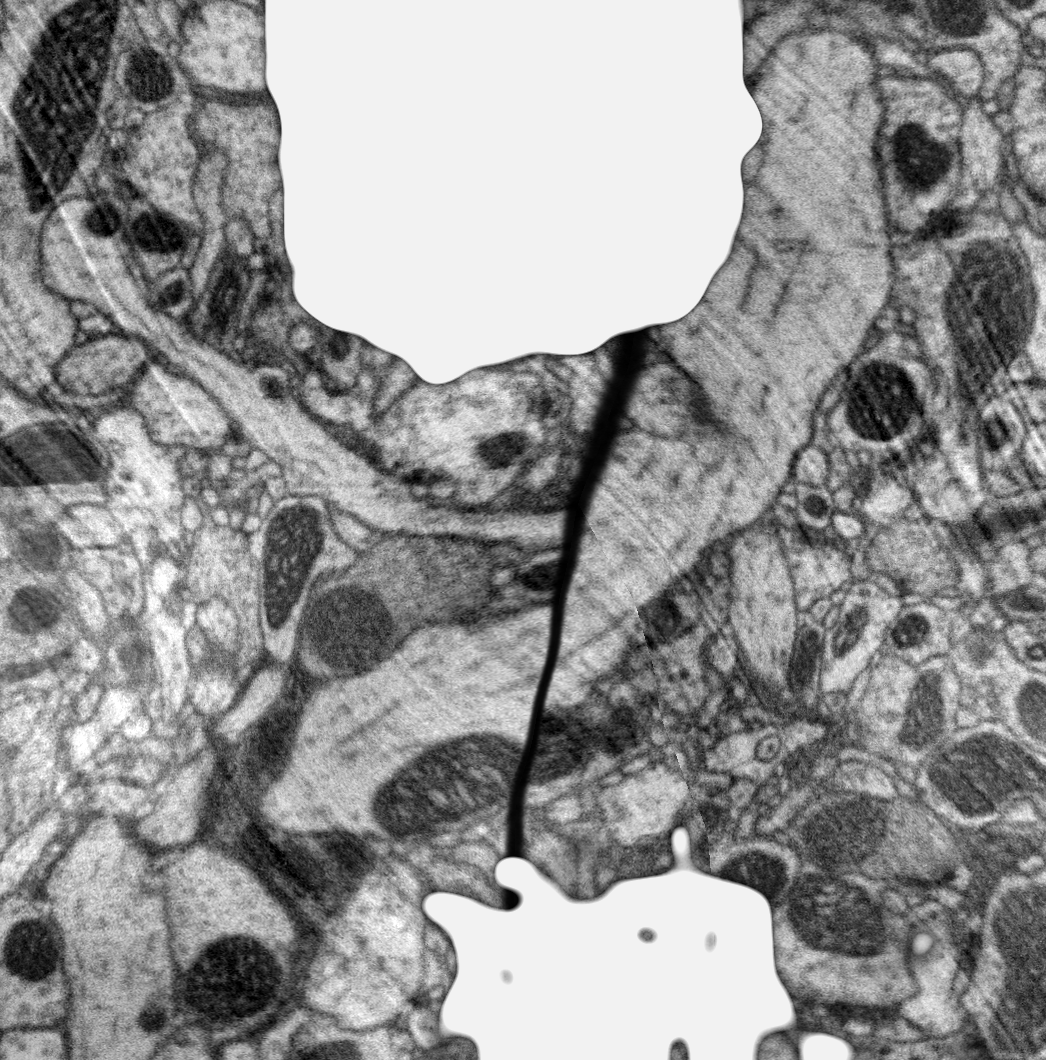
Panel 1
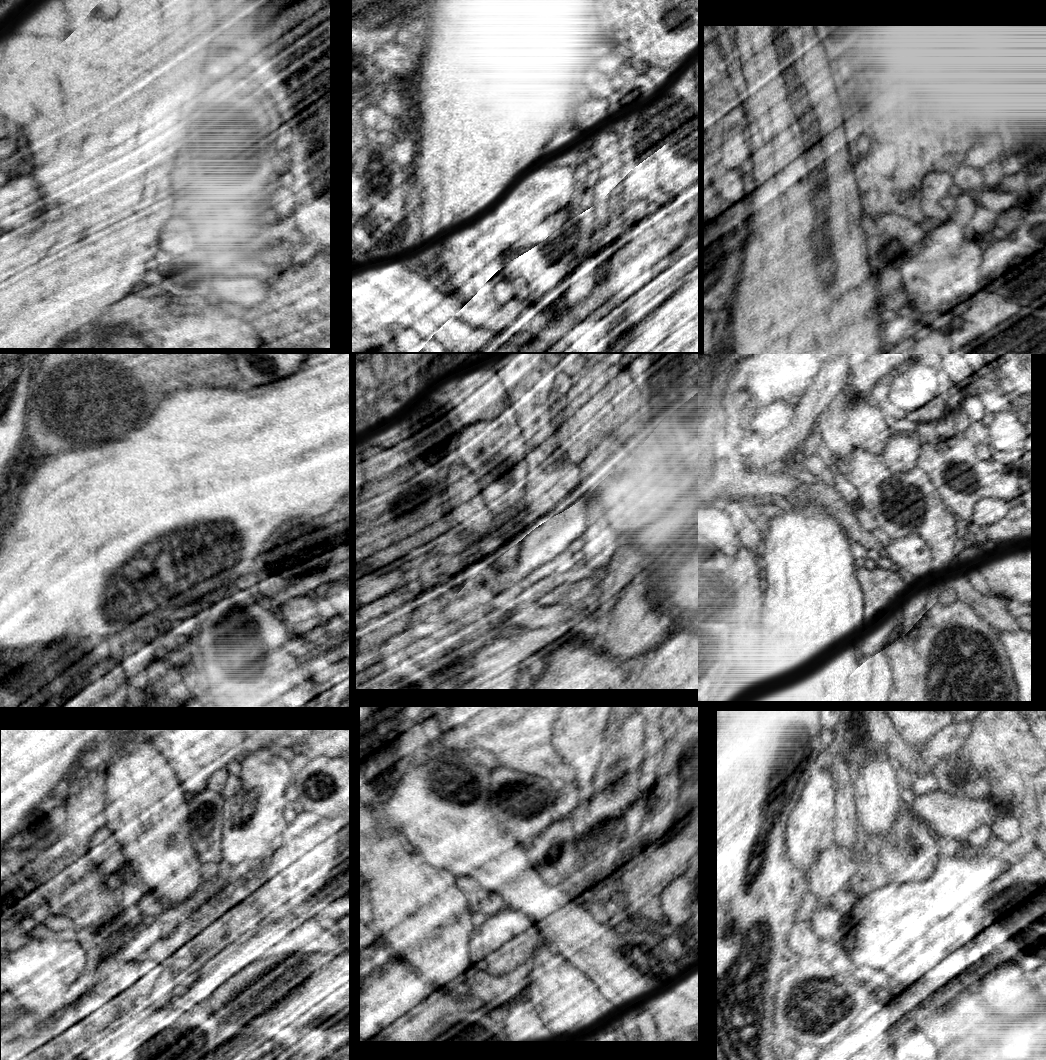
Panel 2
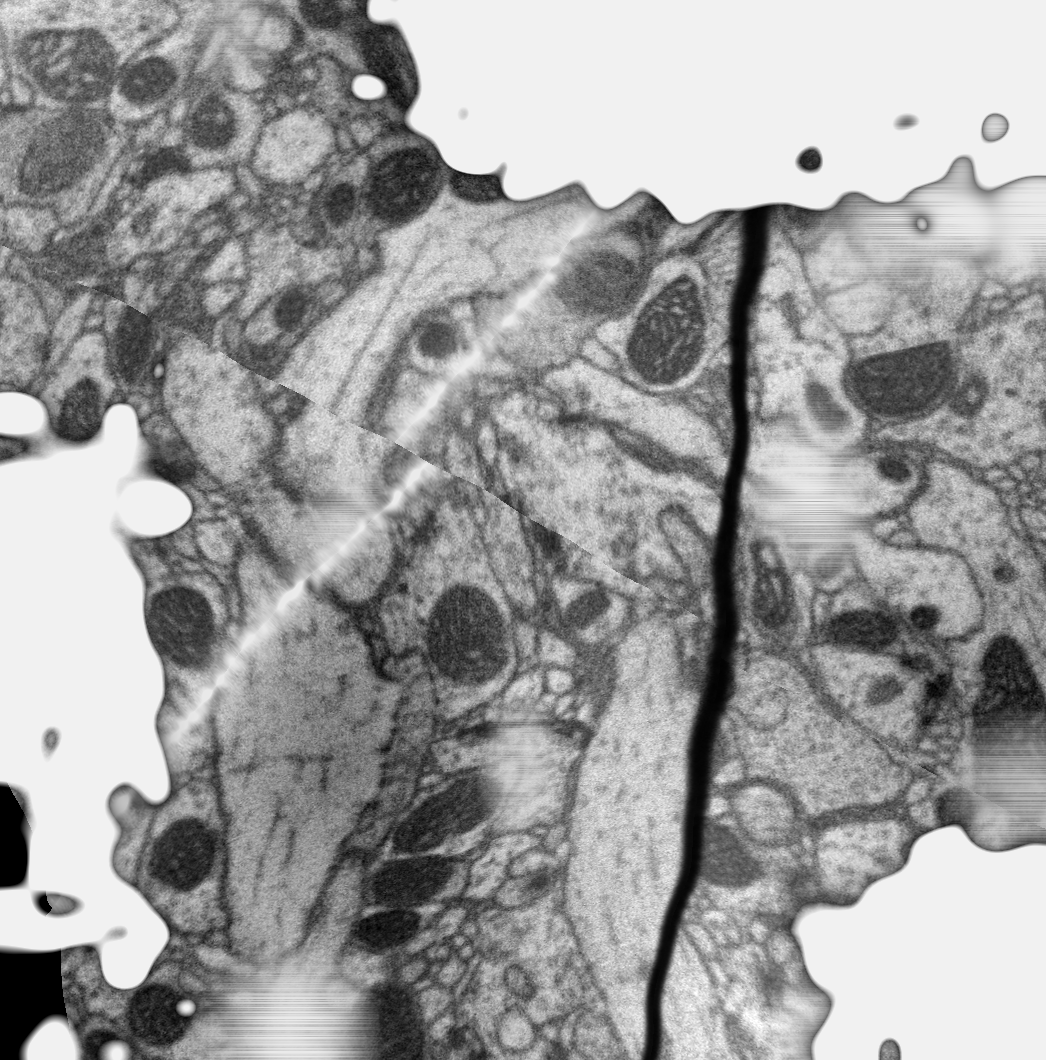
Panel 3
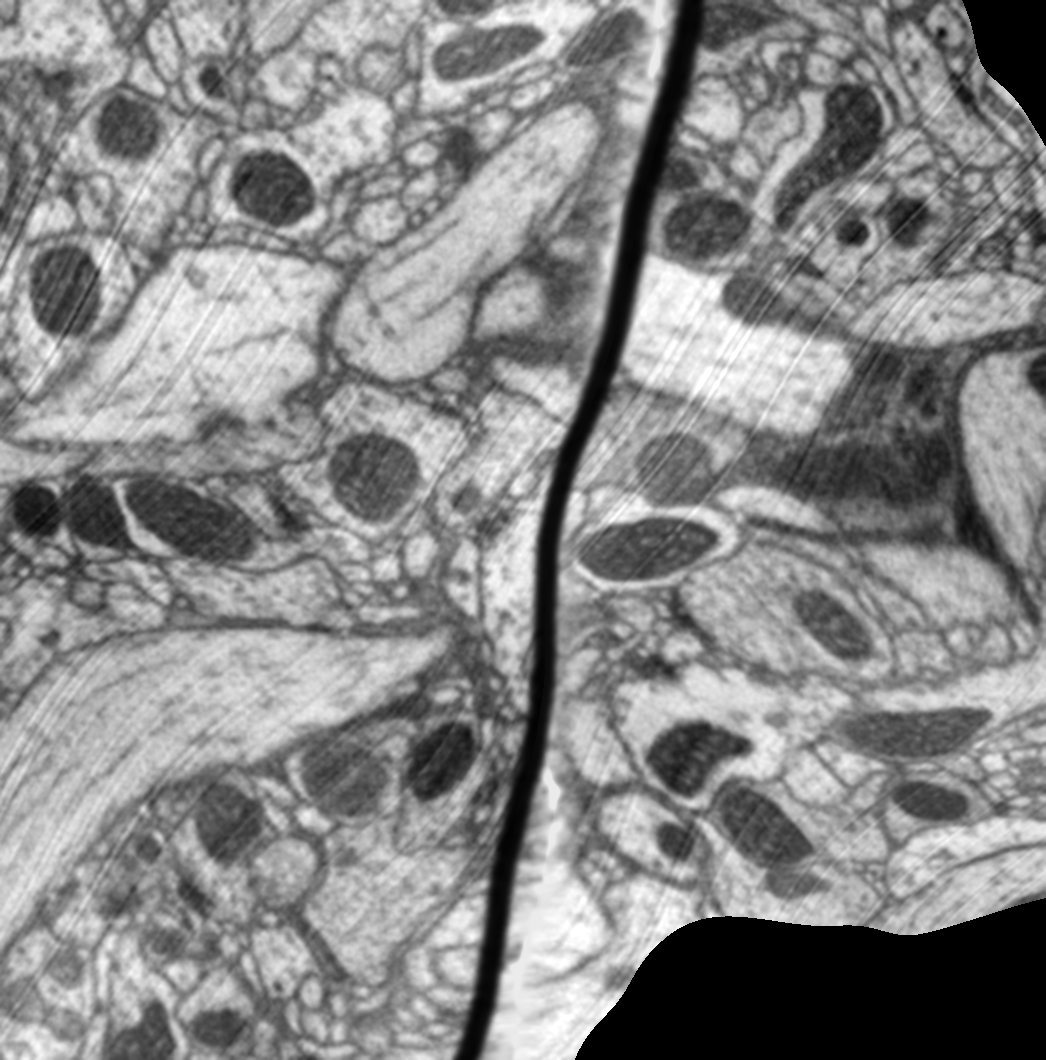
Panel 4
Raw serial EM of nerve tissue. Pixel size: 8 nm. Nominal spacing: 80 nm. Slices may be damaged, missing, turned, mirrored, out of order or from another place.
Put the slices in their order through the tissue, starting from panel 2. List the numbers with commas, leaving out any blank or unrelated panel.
2, 1, 3, 4

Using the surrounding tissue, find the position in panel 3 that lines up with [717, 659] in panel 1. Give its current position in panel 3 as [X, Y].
[221, 294]

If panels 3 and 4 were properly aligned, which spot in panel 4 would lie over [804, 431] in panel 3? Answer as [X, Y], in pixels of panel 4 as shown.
[640, 740]

